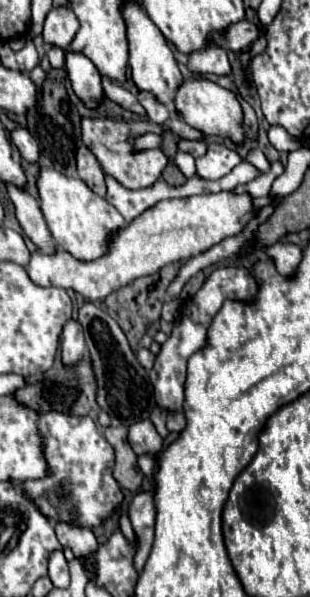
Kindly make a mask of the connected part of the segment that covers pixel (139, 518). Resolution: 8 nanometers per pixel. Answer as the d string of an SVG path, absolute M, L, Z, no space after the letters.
M152 490L150 492L138 492L130 504L128 510L132 528L138 536L138 550L134 556L134 566L138 570L138 574L144 568L144 562L150 554L152 548L152 538L154 538L154 516L156 516L156 508L154 508L154 498L152 498Z

